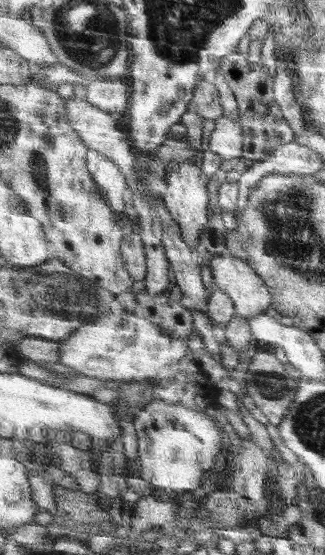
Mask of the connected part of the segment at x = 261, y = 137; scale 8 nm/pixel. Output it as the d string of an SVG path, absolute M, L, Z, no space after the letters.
M233 54L224 60L219 68L226 77L230 89L238 101L241 122L244 127L244 157L257 162L269 159L273 153L284 145L295 142L295 131L283 115L275 99L275 76L271 76L267 67L261 62L249 63L248 57Z

